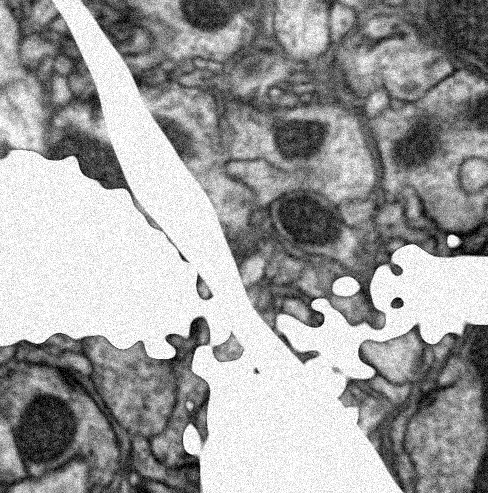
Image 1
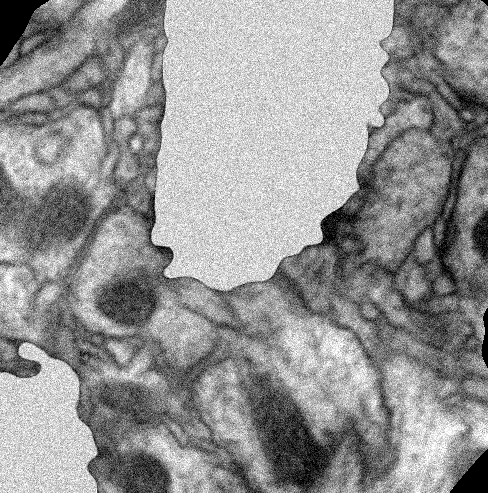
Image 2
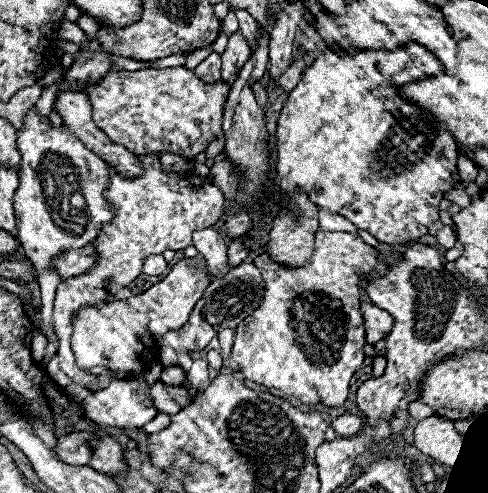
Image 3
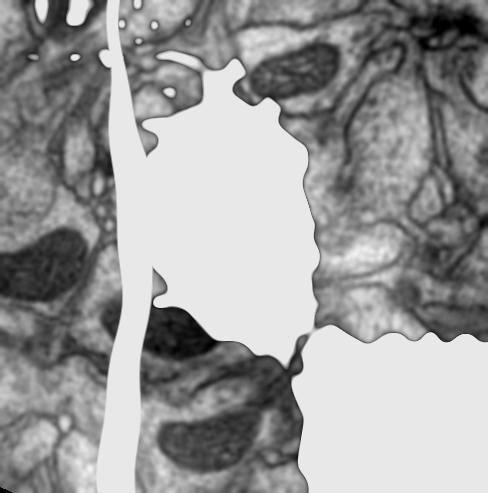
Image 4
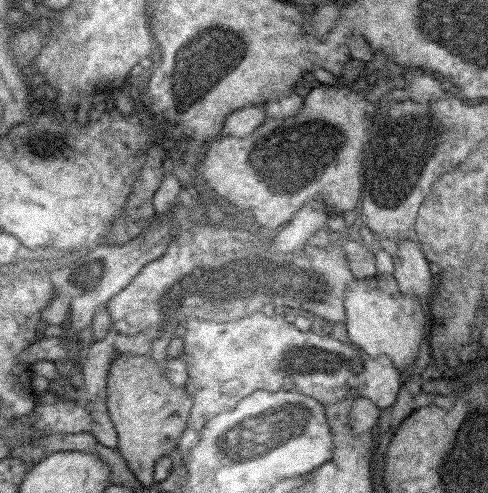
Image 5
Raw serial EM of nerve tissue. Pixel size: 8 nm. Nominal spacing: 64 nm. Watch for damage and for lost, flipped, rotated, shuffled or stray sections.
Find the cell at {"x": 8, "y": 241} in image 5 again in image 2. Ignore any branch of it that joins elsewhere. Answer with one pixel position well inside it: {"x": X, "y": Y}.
{"x": 449, "y": 385}

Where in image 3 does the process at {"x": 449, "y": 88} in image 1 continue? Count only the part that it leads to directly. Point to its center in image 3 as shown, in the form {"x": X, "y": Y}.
{"x": 257, "y": 481}

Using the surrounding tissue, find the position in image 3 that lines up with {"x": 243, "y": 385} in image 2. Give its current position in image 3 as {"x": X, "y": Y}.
{"x": 367, "y": 205}

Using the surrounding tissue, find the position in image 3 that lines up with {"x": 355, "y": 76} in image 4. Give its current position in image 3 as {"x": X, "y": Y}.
{"x": 78, "y": 135}

